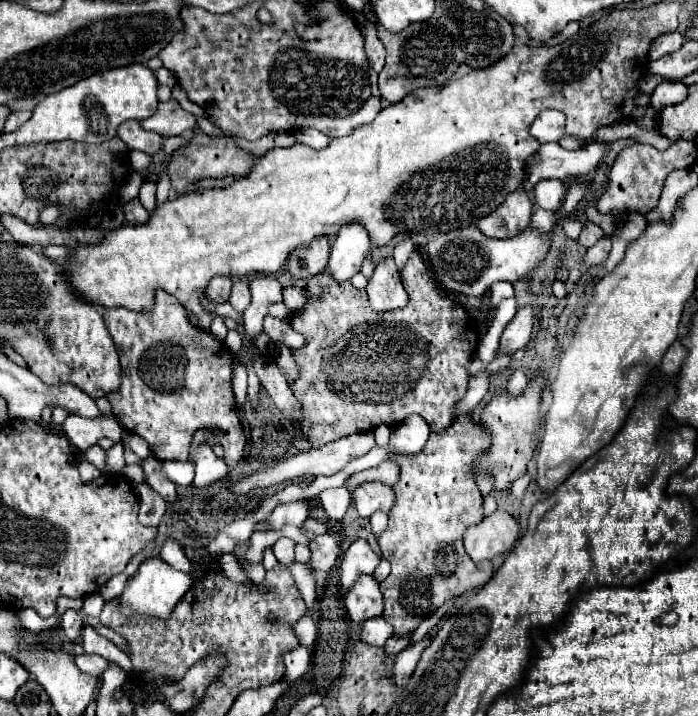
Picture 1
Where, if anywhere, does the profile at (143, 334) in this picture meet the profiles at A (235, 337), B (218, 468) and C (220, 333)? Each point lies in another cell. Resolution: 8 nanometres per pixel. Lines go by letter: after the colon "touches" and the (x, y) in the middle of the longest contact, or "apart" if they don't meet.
A: touches (228, 347)
B: touches (192, 439)
C: touches (215, 336)

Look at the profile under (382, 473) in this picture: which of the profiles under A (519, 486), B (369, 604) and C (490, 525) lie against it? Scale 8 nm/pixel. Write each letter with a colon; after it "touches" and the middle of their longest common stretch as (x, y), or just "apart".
A: apart
B: apart
C: apart

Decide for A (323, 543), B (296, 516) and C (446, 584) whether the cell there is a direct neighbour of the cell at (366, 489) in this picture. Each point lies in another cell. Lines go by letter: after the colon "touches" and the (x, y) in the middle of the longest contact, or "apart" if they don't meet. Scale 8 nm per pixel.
A: apart
B: apart
C: touches (394, 499)

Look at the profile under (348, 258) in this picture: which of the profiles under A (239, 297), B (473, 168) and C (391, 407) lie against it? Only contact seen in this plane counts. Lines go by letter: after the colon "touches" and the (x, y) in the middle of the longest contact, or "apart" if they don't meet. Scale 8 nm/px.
A: apart
B: touches (361, 226)
C: touches (335, 281)

